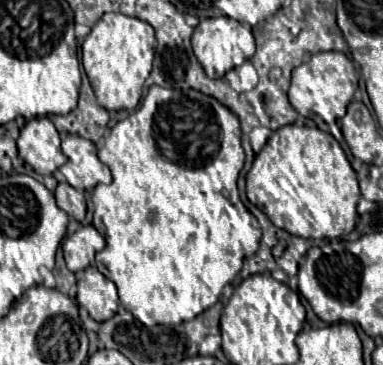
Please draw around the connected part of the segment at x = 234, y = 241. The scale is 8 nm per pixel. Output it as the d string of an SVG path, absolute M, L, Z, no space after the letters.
M151 85L145 99L139 103L139 107L123 121L119 121L109 137L105 139L105 145L99 149L99 159L111 169L113 183L111 185L97 185L93 191L93 227L105 237L107 245L101 253L95 255L95 265L97 269L117 285L119 291L119 301L123 307L133 313L143 325L153 327L153 325L177 325L183 321L191 321L205 309L213 307L219 301L221 289L233 281L233 277L241 271L243 263L247 257L251 257L259 249L261 241L261 229L259 221L249 213L249 209L243 205L237 193L237 177L245 161L245 153L241 147L241 129L239 129L239 119L237 115L227 109L223 103L215 101L215 97L207 97L205 93L199 93L195 89L167 89L159 85Z

